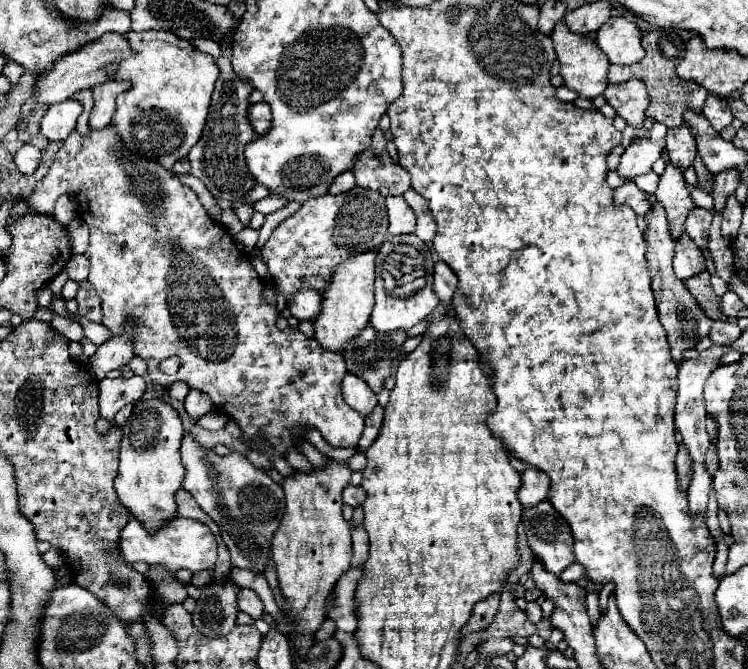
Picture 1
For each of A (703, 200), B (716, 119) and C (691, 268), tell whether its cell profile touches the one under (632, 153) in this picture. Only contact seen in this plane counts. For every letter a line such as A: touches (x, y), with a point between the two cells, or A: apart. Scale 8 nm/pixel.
A: apart
B: apart
C: apart

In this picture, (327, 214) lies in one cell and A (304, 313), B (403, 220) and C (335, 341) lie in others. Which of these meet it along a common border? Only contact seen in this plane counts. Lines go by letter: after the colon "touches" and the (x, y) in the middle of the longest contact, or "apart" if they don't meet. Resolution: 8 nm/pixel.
A: touches (303, 289)
B: touches (387, 216)
C: touches (342, 263)

